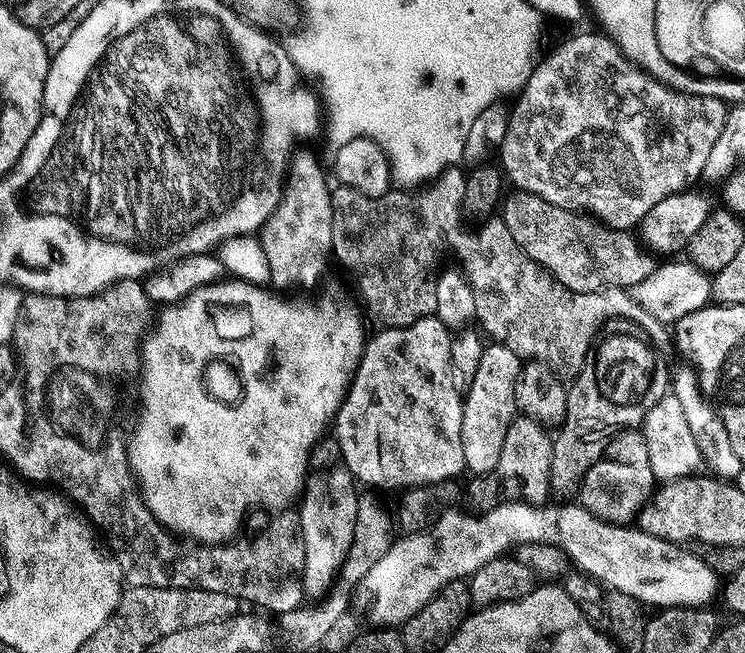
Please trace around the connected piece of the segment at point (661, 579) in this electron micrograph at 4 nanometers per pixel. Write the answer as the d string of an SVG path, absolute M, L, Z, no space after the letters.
M500 502L489 512L481 516L467 516L460 510L446 510L436 522L429 523L428 527L413 531L405 535L405 540L397 539L393 542L386 554L383 554L370 572L365 575L359 587L355 591L354 604L368 615L369 625L372 626L403 626L407 620L426 602L430 602L443 592L448 584L464 582L471 578L482 566L486 566L492 560L499 560L511 548L519 544L523 546L535 546L547 544L550 548L558 548L569 561L572 560L586 573L594 576L598 583L605 584L608 590L615 590L622 594L628 594L640 601L644 606L653 604L653 609L665 608L702 608L711 605L711 600L717 599L722 588L722 580L717 569L707 559L699 560L695 551L685 550L679 544L670 544L657 536L651 536L643 530L626 532L623 527L607 524L595 514L576 502L554 502L549 508L535 508L532 504L508 504Z

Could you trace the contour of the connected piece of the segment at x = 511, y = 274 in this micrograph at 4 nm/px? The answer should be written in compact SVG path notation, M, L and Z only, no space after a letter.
M486 219L483 234L481 242L474 247L474 254L484 256L484 264L476 264L476 286L473 288L474 292L480 292L480 288L484 288L480 296L474 296L475 319L478 324L480 320L484 327L483 335L489 341L514 350L521 361L545 364L560 378L580 376L593 355L594 345L601 335L600 327L615 316L626 315L628 308L637 307L632 295L623 288L605 288L603 292L575 292L562 286L520 249L518 242L514 242L514 234L510 234L510 230L504 226L503 219Z

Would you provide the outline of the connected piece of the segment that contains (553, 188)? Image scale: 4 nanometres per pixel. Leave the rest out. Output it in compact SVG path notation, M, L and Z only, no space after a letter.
M598 30L597 32L580 32L577 36L570 37L565 44L560 45L546 60L543 60L541 59L533 67L532 77L525 85L524 91L515 99L516 106L511 108L508 117L506 138L498 149L498 160L502 165L503 175L511 183L513 180L519 191L534 194L554 206L569 208L571 212L583 212L612 228L632 230L646 218L646 214L650 214L650 210L654 210L654 206L658 206L658 202L685 191L689 186L695 185L692 183L696 179L699 181L703 177L706 158L710 158L710 150L714 150L714 144L718 142L718 136L722 134L728 121L729 105L725 101L680 92L677 88L671 88L669 84L663 84L661 80L655 80L640 65L633 64L621 52L615 40Z

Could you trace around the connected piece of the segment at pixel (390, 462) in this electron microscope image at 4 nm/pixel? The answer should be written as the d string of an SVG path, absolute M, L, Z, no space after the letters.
M436 315L423 316L421 320L408 325L405 328L385 328L376 332L377 336L367 341L360 364L356 367L356 375L352 377L352 383L348 385L348 392L340 403L340 409L336 411L334 432L336 428L336 444L340 447L340 456L343 467L347 468L350 475L361 485L369 484L372 488L404 488L412 490L417 486L440 486L445 482L452 482L459 472L465 471L464 443L462 442L462 418L464 417L464 402L462 392L456 389L458 380L454 375L452 366L453 333Z

